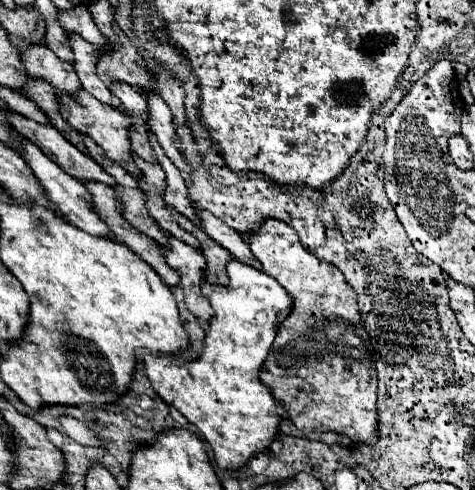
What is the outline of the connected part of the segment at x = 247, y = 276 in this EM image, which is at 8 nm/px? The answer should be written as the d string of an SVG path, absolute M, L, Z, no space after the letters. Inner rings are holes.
M235 258L227 264L227 276L227 286L201 284L201 294L215 310L215 316L207 322L201 356L181 362L147 352L143 354L143 366L153 390L199 428L215 452L217 466L237 470L253 454L263 452L279 432L279 406L269 388L259 382L259 368L269 354L279 324L289 314L291 298L277 280Z

